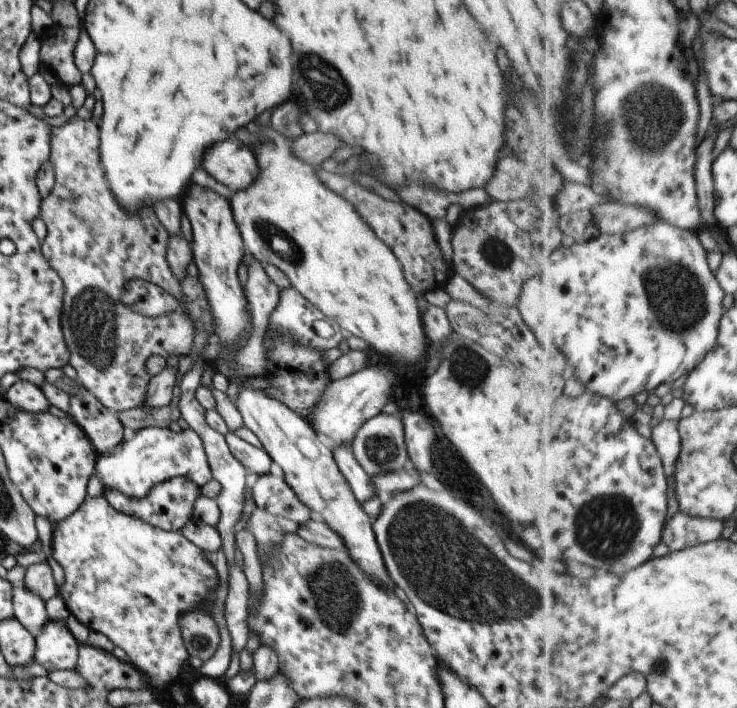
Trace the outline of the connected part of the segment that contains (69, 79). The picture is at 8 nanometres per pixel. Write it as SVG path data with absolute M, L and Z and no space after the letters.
M52 24L38 36L41 39L40 64L48 66L64 86L81 84L81 72L74 62L74 48L80 38L80 27Z

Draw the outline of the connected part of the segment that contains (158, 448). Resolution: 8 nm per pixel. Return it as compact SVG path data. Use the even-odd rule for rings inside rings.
M146 427L137 431L126 431L123 441L108 453L99 455L94 476L104 484L106 490L116 490L126 498L144 498L148 492L170 478L188 477L202 487L212 480L208 456L196 430L186 428L174 432L171 428Z

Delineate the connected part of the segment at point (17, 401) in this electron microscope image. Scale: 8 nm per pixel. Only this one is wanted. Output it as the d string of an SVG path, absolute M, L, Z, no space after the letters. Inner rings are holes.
M24 379L17 380L8 388L2 403L9 403L16 410L32 413L41 413L48 411L48 408L50 408L49 400L44 396L41 386Z

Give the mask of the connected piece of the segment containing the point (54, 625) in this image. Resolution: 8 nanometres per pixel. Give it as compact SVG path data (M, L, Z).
M48 620L40 634L35 636L34 660L52 670L76 670L78 666L79 642L72 635L65 622Z

